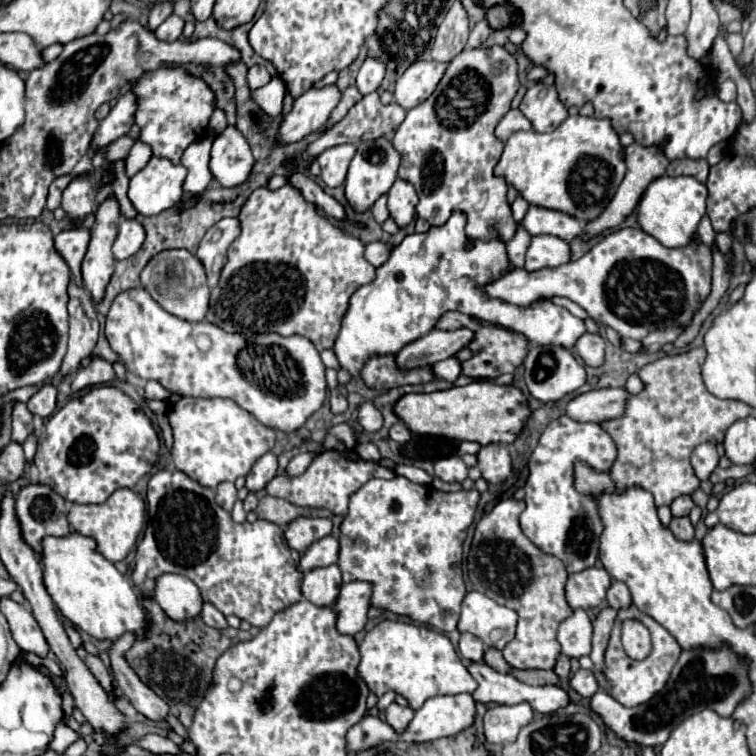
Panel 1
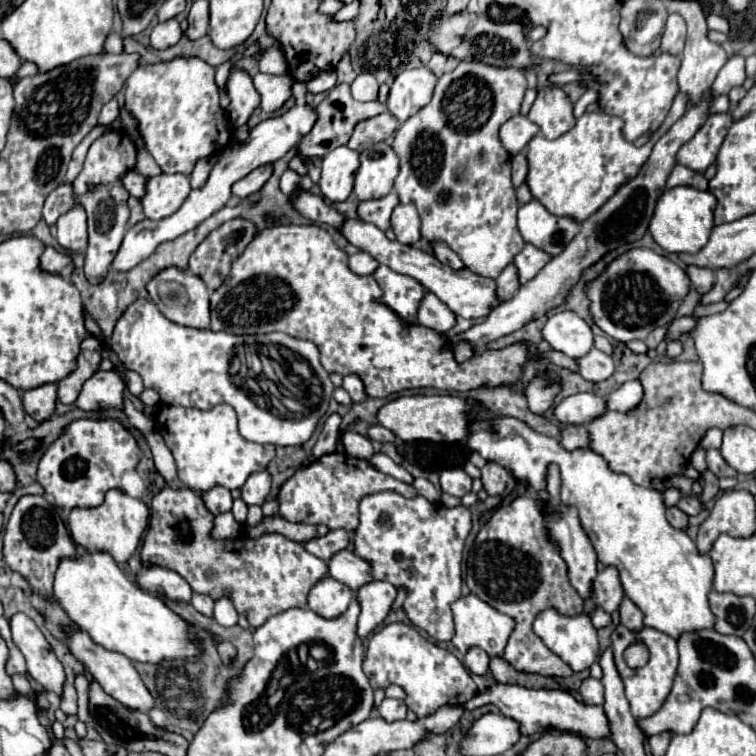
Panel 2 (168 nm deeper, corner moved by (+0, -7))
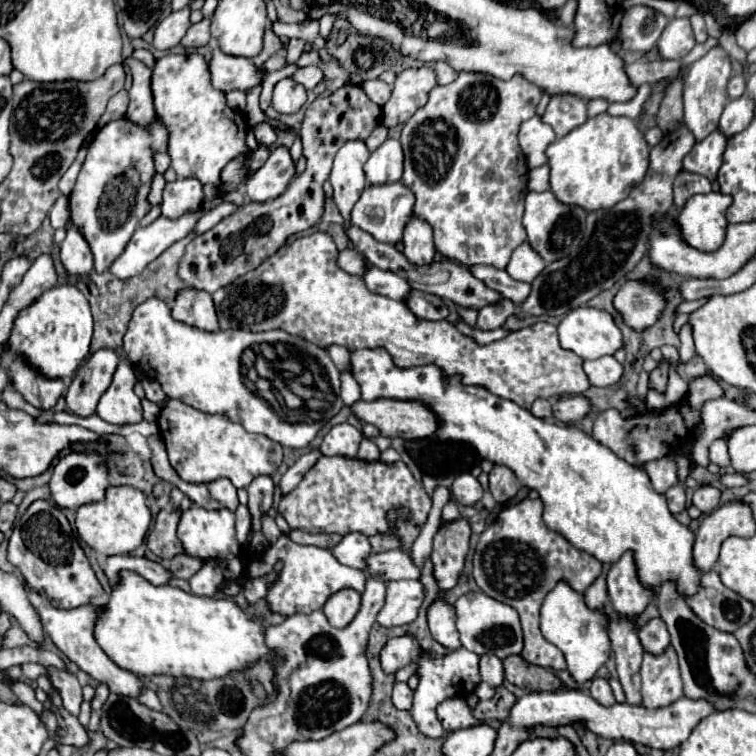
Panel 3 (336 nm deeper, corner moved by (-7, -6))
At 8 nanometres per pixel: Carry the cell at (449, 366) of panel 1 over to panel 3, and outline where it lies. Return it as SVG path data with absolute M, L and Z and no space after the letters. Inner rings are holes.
M457 321L455 323L455 327L461 331L461 333L465 333L465 335L469 335L469 337L473 337L477 343L481 343L481 345L485 345L485 343L491 343L491 341L497 341L497 339L503 339L505 335L509 335L511 331L509 329L495 329L495 331L479 331L479 329L473 329L473 327L469 327L467 323L463 323L463 321Z

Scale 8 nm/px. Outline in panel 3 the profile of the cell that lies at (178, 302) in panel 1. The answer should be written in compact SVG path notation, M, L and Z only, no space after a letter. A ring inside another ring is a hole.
M197 289L179 291L171 313L177 321L191 325L191 327L197 327L201 331L213 333L219 329L213 299L205 291L197 291Z

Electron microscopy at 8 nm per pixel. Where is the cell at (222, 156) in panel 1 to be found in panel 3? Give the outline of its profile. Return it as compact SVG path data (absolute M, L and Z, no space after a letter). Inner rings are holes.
M275 147L267 163L245 185L249 201L265 203L277 199L295 177L295 163L287 147Z

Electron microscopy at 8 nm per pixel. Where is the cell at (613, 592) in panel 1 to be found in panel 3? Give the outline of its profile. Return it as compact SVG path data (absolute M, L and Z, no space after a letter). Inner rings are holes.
M653 619L647 625L643 625L639 631L639 639L643 649L651 655L661 655L661 651L665 651L665 647L669 647L671 643L669 631L661 619Z

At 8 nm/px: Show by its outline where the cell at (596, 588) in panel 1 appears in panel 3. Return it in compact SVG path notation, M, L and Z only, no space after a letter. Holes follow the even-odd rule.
M633 551L623 553L621 559L611 565L607 573L607 597L617 613L635 617L647 609L655 595L657 591L653 587L639 581Z

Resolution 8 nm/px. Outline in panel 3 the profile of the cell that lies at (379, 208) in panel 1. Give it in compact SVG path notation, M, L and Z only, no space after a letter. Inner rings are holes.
M401 181L383 183L383 185L367 185L351 211L351 225L367 231L381 243L397 245L401 243L405 223L409 223L409 219L413 217L413 205L415 205L415 195Z

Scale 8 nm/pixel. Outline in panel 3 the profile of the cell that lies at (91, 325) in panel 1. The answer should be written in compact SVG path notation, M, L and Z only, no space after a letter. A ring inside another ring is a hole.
M101 349L91 355L91 359L81 365L65 393L67 407L79 417L89 417L95 413L101 395L109 389L113 373L117 369L119 357L111 349Z

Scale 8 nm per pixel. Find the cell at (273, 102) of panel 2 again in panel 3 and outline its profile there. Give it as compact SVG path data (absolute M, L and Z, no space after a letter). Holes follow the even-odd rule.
M281 79L273 91L273 107L279 113L297 113L307 101L307 91L293 79Z

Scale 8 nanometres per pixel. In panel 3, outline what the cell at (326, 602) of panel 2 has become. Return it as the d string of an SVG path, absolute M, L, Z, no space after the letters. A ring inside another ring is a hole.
M341 589L339 593L329 597L329 601L323 607L323 613L327 615L327 619L333 627L341 629L341 627L347 627L355 619L355 615L361 607L359 603L361 603L361 595L357 591Z

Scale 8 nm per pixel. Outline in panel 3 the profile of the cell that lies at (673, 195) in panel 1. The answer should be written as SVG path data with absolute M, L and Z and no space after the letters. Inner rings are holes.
M693 195L679 213L683 239L699 251L717 251L725 241L725 211L733 203L731 195Z

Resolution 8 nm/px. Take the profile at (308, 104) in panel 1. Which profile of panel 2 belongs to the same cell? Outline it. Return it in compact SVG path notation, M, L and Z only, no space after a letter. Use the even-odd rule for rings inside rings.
M294 82L292 94L296 98L296 104L286 114L260 122L254 130L250 130L250 136L242 144L226 148L220 154L216 166L212 168L208 182L202 188L192 190L190 196L184 200L184 204L172 216L162 218L162 220L148 220L146 218L146 220L138 222L136 226L128 228L128 232L126 232L126 236L122 240L122 246L120 246L120 250L118 250L118 254L116 254L114 262L112 262L112 268L120 270L120 272L126 272L126 270L134 268L136 264L140 264L144 258L148 258L156 250L158 244L174 240L174 238L178 238L180 234L184 234L188 230L194 230L202 220L206 220L208 216L212 216L216 210L220 210L222 206L226 206L230 202L230 198L232 198L230 186L236 180L240 180L242 176L246 176L248 172L252 172L258 166L266 166L266 164L272 164L272 162L280 160L288 150L296 148L300 144L302 136L306 136L312 130L312 126L316 124L318 114L306 102L306 84Z

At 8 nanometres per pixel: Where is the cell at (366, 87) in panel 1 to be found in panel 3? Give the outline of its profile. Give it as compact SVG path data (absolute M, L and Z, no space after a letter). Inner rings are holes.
M371 79L371 81L365 81L361 87L363 87L363 91L367 93L367 97L369 97L373 103L377 103L379 107L389 101L391 87L389 87L387 83L383 83L383 81L379 81L379 79Z

